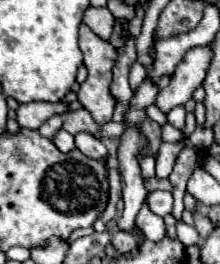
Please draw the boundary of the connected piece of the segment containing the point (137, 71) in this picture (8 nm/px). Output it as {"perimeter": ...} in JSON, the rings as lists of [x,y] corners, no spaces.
{"perimeter":[[[135,63],[133,67],[131,67],[131,73],[129,73],[129,83],[131,83],[131,89],[135,91],[143,81],[145,81],[145,77],[147,77],[147,69],[143,67],[143,65],[139,65],[139,63]]]}

